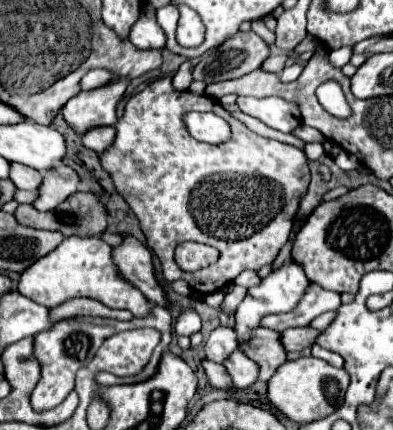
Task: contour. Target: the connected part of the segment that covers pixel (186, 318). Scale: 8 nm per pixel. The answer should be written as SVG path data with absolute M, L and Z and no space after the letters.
M186 310L186 312L182 312L182 314L178 316L176 326L174 326L174 332L176 332L178 336L188 336L188 338L190 338L192 334L200 332L200 328L202 328L200 316L198 316L196 312L192 312L192 310Z

